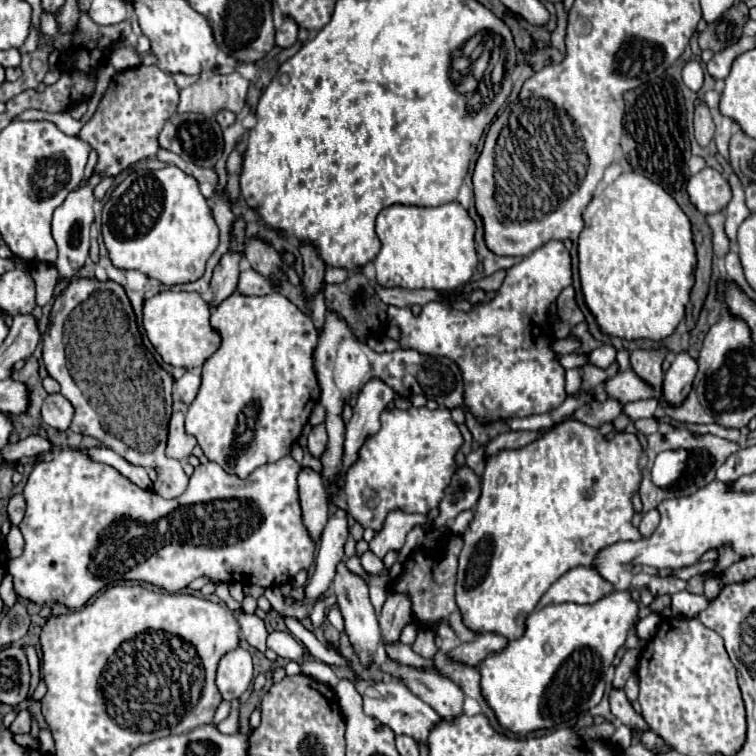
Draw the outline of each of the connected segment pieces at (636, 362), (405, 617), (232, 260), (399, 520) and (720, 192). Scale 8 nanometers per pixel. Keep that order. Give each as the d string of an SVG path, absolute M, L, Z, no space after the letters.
M639 348L635 352L631 352L631 368L643 378L647 380L647 384L659 388L661 386L661 378L663 378L663 358L669 354L667 348L657 348L657 350L645 350Z
M391 592L383 604L383 610L379 614L379 626L381 636L385 642L397 642L399 632L405 624L413 620L411 612L411 598L403 592Z
M227 250L219 264L215 266L213 270L213 280L211 284L217 286L217 296L215 296L215 304L223 302L235 288L237 288L237 280L239 280L239 260L243 258L241 252L235 252L235 250Z
M393 510L389 512L387 520L385 520L385 526L381 532L375 534L375 538L371 540L371 550L379 556L379 558L385 558L385 554L389 550L395 550L399 552L405 544L405 536L407 532L415 526L415 524L425 524L429 518L423 516L423 514L405 514L401 510Z
M703 168L687 184L691 204L703 214L721 212L731 200L729 182L713 168Z

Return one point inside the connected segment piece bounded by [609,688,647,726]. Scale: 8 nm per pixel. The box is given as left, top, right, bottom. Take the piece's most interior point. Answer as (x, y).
(620, 707)

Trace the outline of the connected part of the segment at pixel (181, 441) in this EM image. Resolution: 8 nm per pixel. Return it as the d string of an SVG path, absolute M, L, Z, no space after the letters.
M173 412L169 422L169 440L167 440L167 456L175 460L189 458L191 450L195 448L197 440L195 436L185 432L185 416L183 412Z

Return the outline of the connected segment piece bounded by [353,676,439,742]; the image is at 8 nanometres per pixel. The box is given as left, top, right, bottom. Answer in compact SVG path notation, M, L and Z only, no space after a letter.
M355 678L353 680L357 692L363 698L363 712L367 716L373 716L377 720L381 720L383 724L387 724L395 734L407 734L419 742L427 740L427 732L431 730L431 724L435 724L435 720L439 720L439 714L421 698L417 698L415 694L411 694L407 690L405 684L399 684L397 680L389 680L389 682L373 682L373 680L365 680L365 678Z

